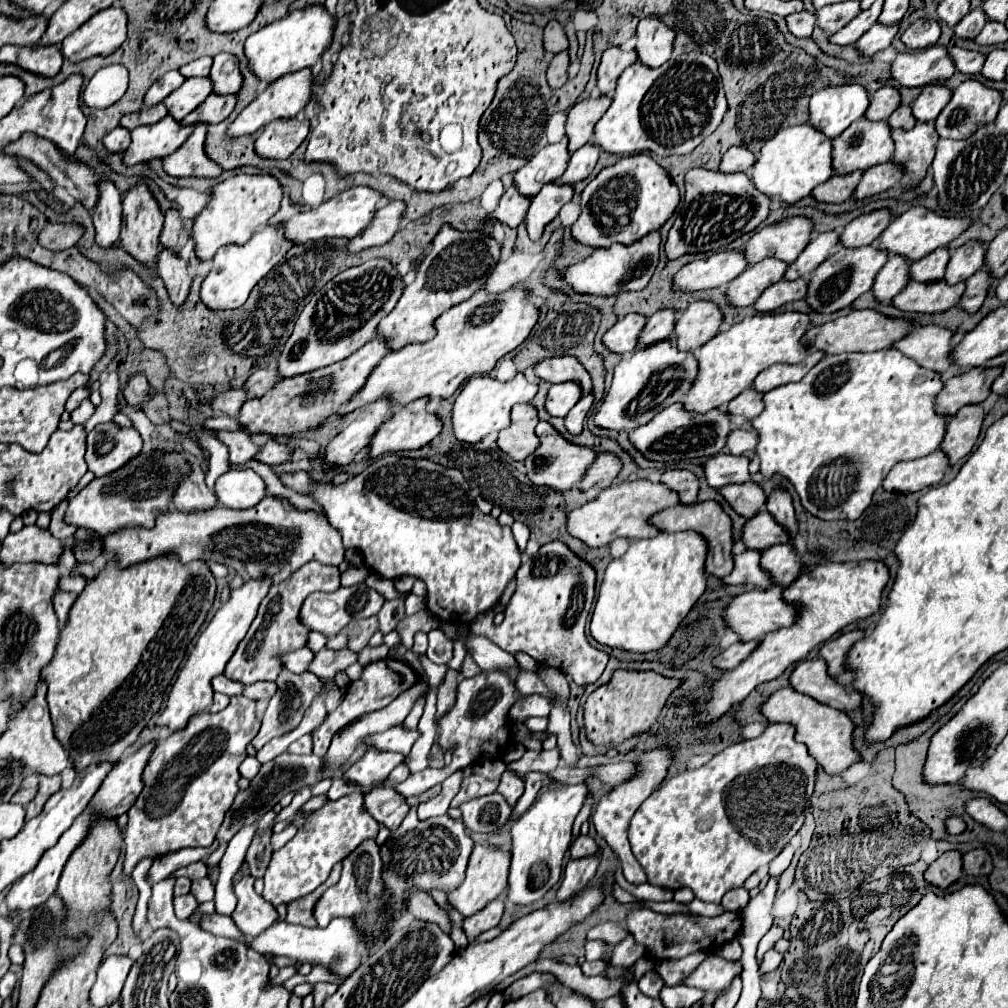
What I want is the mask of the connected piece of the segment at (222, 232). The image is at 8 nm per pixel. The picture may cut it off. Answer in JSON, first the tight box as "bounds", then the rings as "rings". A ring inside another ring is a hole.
{"bounds":[193,174,283,260],"rings":[[[237,174],[213,188],[213,200],[193,220],[195,252],[201,260],[211,260],[225,244],[245,244],[259,226],[279,210],[283,196],[281,182],[271,174]]]}

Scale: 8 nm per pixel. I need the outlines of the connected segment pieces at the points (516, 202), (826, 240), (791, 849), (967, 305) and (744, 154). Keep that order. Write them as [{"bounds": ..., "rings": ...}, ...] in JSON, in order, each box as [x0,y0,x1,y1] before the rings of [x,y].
[{"bounds":[489,184,533,228],"rings":[[[511,184],[511,186],[505,190],[505,194],[503,194],[499,206],[497,206],[497,210],[491,212],[489,218],[493,218],[493,220],[497,220],[497,222],[503,222],[503,224],[515,228],[515,226],[519,226],[519,224],[523,222],[531,200],[533,200],[531,196],[521,194],[521,192],[517,190],[517,186]]]},{"bounds":[785,230,839,280],"rings":[[[831,230],[831,232],[823,232],[817,234],[807,248],[799,254],[799,258],[787,268],[785,280],[795,280],[801,276],[809,276],[821,262],[825,262],[831,252],[839,246],[839,232]]]},{"bounds":[769,842,795,876],"rings":[[[789,842],[789,844],[783,848],[783,852],[771,860],[771,864],[769,864],[769,874],[771,874],[771,876],[779,876],[779,874],[789,866],[793,854],[795,854],[795,846]]]},{"bounds":[959,266,993,312],"rings":[[[983,266],[979,272],[975,272],[971,278],[967,278],[967,290],[965,290],[959,306],[965,308],[967,312],[979,310],[979,306],[983,304],[983,300],[987,296],[991,282],[993,282],[991,272],[987,272],[987,268]]]},{"bounds":[719,146,755,172],"rings":[[[733,146],[725,152],[719,170],[723,172],[749,172],[755,164],[755,154],[745,146]]]}]

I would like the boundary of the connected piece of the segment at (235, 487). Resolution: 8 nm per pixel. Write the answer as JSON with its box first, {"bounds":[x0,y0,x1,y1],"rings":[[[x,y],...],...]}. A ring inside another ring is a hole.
{"bounds":[215,468,265,508],"rings":[[[231,468],[215,484],[217,498],[227,508],[253,508],[265,498],[265,490],[263,478],[251,468]]]}

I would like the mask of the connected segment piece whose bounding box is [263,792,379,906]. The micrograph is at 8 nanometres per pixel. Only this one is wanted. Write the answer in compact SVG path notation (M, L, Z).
M361 792L347 794L335 802L325 804L323 808L315 810L311 822L305 830L297 832L281 850L275 850L267 872L263 876L265 890L263 898L273 906L281 902L289 904L295 898L301 898L313 892L319 884L323 884L337 862L341 862L349 852L353 852L365 838L375 838L379 824L371 818L371 814L363 808Z

